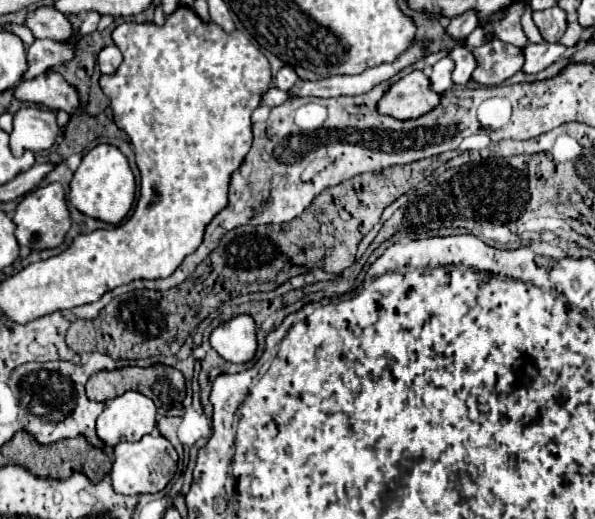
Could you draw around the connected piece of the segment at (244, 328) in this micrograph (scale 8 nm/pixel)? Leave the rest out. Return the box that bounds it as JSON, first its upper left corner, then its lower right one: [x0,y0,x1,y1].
[210,315,256,363]

